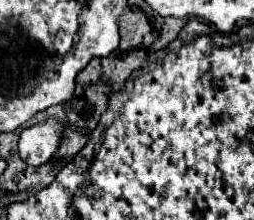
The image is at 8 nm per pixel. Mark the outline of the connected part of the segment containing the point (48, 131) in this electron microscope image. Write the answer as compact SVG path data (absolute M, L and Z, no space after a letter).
M48 119L24 129L18 139L20 157L32 167L40 167L42 163L46 163L54 155L54 147L58 147L62 127L64 123L60 119Z

